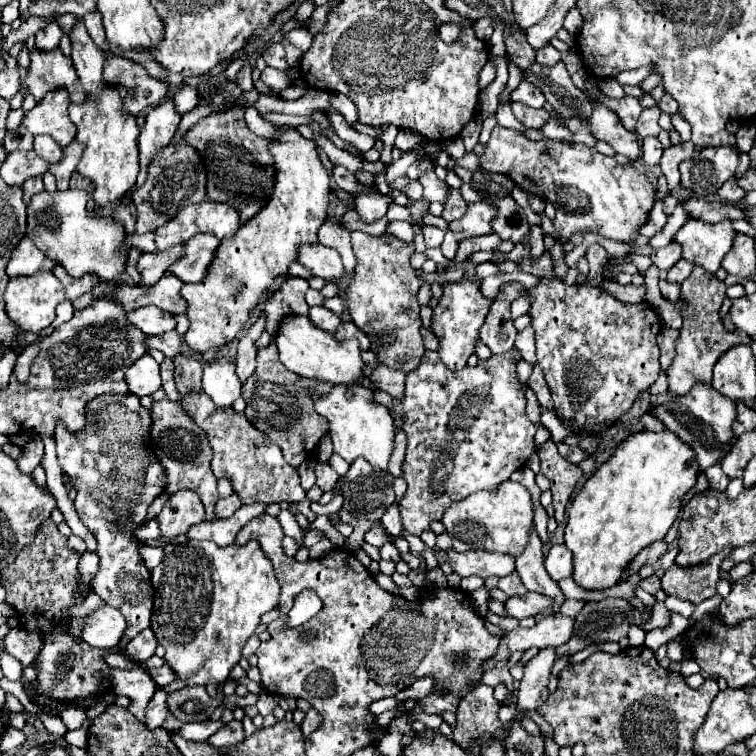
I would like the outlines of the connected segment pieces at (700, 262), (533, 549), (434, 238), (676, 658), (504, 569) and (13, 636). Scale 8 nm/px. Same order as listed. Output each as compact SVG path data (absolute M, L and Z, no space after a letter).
M688 220L674 236L674 240L682 244L682 258L694 262L696 266L702 266L708 272L720 270L724 256L732 250L734 238L736 238L736 230L732 228L732 220L724 220L716 224L708 224L704 220Z
M532 532L532 536L530 536L530 544L528 544L526 552L522 552L522 556L516 558L516 572L520 574L520 578L528 590L552 598L550 612L560 614L560 608L562 608L566 598L564 598L558 582L550 580L550 576L544 568L542 542L540 542L536 532Z
M422 226L422 234L424 234L424 242L426 242L428 248L440 246L442 240L444 240L444 232L436 226Z
M676 639L670 640L667 643L666 656L671 662L680 662L683 659L683 647Z
M436 548L434 552L444 552L446 562L460 576L490 578L490 576L506 576L514 570L514 560L508 554L490 554L490 552L482 552L482 550L456 552L454 548L450 548L450 550Z
M12 628L4 636L4 650L12 654L14 658L18 658L22 668L30 666L36 660L40 648L42 648L42 640L38 632L28 632L24 628Z

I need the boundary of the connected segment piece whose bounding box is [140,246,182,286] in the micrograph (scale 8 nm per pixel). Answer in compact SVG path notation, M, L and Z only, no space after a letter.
M174 246L166 252L148 252L140 256L140 286L154 286L168 270L168 266L182 256L182 248Z

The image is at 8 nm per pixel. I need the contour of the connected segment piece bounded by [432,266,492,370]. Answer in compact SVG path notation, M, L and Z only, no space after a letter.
M468 266L460 282L452 282L444 286L444 296L434 308L432 330L440 338L438 354L450 370L462 370L466 366L468 358L474 354L474 342L478 338L478 328L482 326L482 320L486 318L486 312L490 310L492 302L480 294L478 290L480 282L482 280L474 278L474 266Z

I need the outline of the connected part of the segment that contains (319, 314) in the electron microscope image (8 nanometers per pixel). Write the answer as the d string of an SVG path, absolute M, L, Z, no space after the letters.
M324 306L310 308L310 314L308 316L310 316L310 320L312 320L314 326L318 326L318 328L330 332L330 334L334 334L340 328L340 324L344 322L342 320L342 314L336 314L336 312L332 312L332 310L324 308Z

